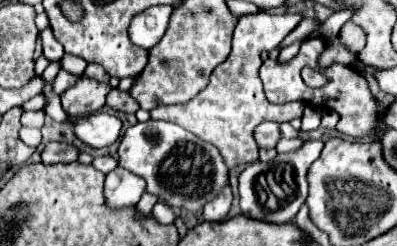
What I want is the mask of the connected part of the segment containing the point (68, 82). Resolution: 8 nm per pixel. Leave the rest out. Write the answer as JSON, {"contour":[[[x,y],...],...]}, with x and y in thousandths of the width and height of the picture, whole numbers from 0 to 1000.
{"contour":[[[151,285],[146,309],[141,309],[141,325],[131,333],[131,366],[136,366],[136,382],[151,390],[161,366],[171,366],[171,358],[181,350],[181,333],[191,333],[191,317],[196,317],[196,309],[186,309],[186,301],[166,293],[166,285]]]}

